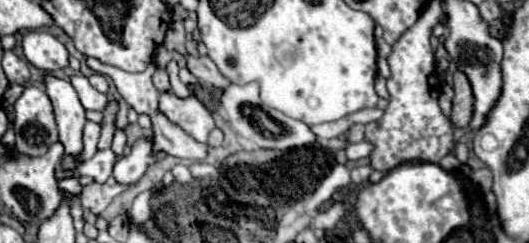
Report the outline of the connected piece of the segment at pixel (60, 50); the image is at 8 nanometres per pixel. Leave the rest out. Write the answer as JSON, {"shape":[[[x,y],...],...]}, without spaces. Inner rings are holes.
{"shape":[[[29,31],[21,39],[25,59],[41,71],[69,67],[69,53],[61,41],[45,31]]]}

